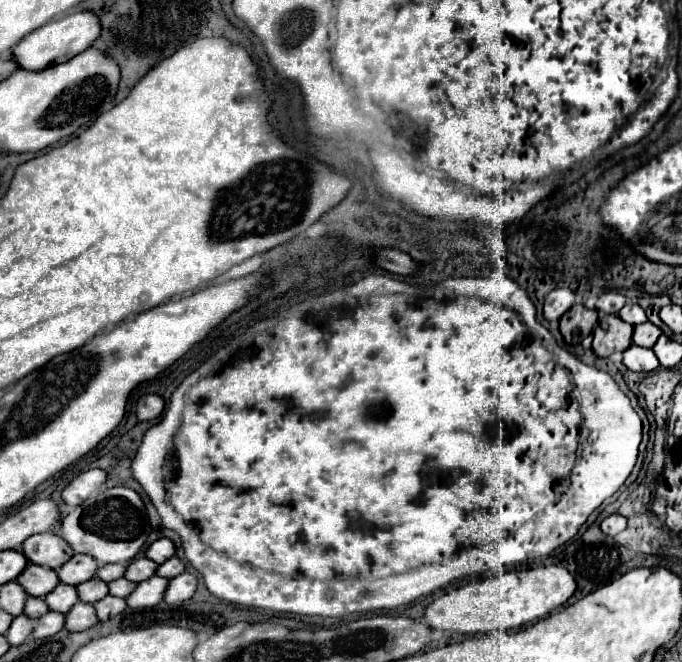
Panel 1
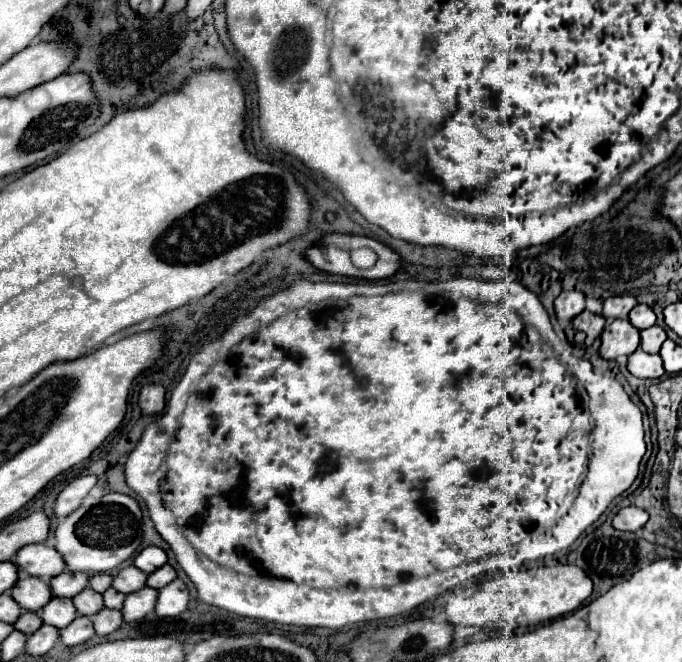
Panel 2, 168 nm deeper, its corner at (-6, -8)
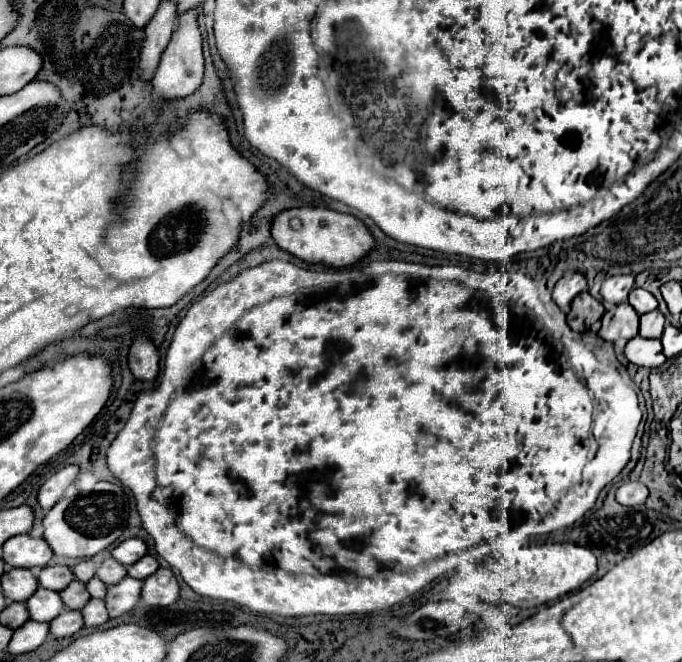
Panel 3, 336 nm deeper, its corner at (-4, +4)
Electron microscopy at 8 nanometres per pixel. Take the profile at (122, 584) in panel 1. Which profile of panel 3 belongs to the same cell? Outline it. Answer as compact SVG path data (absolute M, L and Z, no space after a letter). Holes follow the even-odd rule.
M92 578L86 582L86 590L90 592L92 598L104 598L106 596L106 584L98 578Z

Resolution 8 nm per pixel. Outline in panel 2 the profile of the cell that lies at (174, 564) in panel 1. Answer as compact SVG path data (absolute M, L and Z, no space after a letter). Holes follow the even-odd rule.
M164 564L162 568L158 568L156 572L152 572L148 576L148 586L160 590L160 588L168 586L168 582L172 582L172 580L176 580L176 570L170 564Z

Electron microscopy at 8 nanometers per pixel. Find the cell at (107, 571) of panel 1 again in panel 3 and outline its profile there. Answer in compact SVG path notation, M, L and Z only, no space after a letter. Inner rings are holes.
M84 560L84 562L78 562L74 568L72 568L76 580L80 582L88 582L90 578L94 578L94 562L90 560Z

